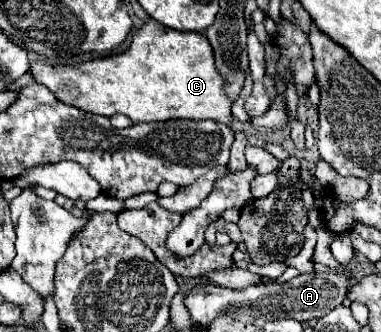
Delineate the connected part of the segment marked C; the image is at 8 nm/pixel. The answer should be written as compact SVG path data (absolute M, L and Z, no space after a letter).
M149 20L133 34L133 42L127 52L109 56L103 60L91 60L79 66L51 66L45 62L37 62L29 70L35 80L47 86L57 100L77 106L91 114L111 116L111 114L125 114L133 122L165 122L171 118L189 118L189 120L217 120L219 124L233 124L231 100L225 96L225 80L221 80L213 50L209 48L209 40L201 32L177 32L173 28L165 28L157 20Z

